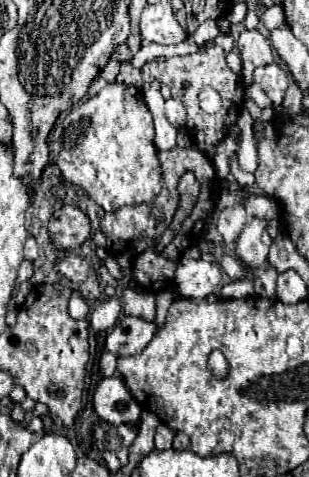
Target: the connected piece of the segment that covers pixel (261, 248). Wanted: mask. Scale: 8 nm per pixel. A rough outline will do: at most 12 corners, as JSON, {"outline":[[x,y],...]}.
{"outline":[[253,218],[237,238],[237,258],[263,266],[271,236],[265,220]]}

